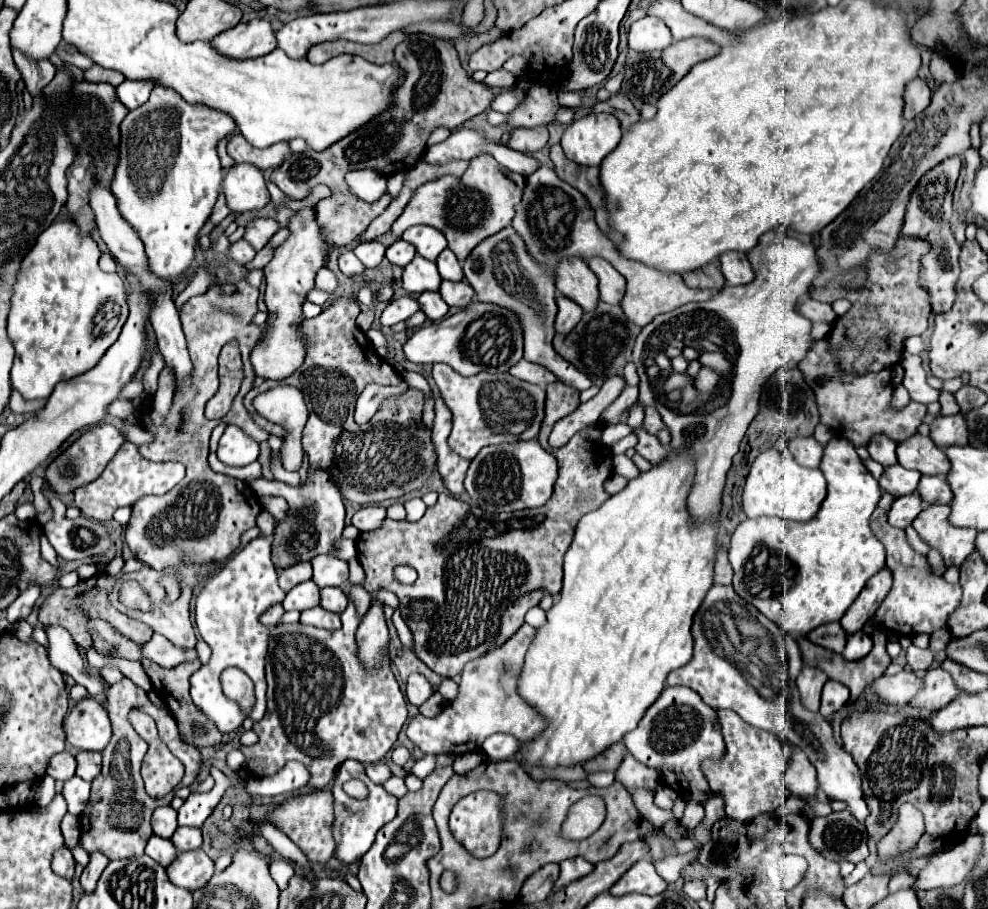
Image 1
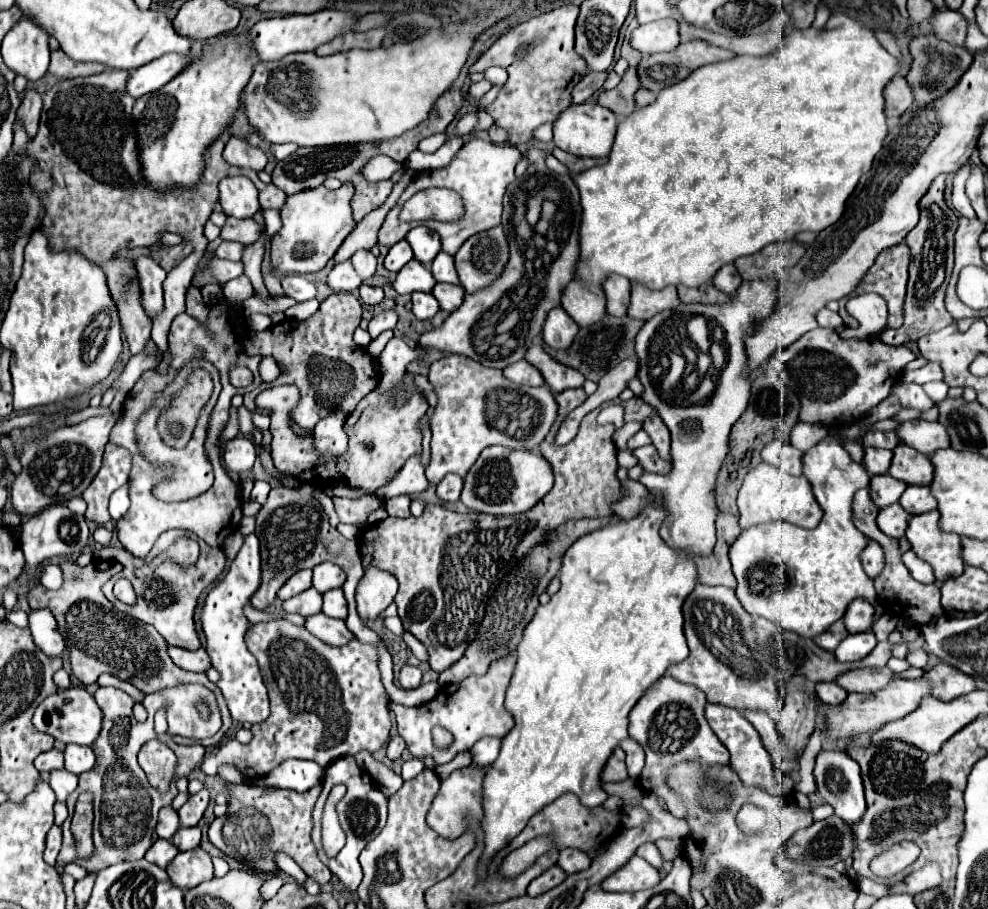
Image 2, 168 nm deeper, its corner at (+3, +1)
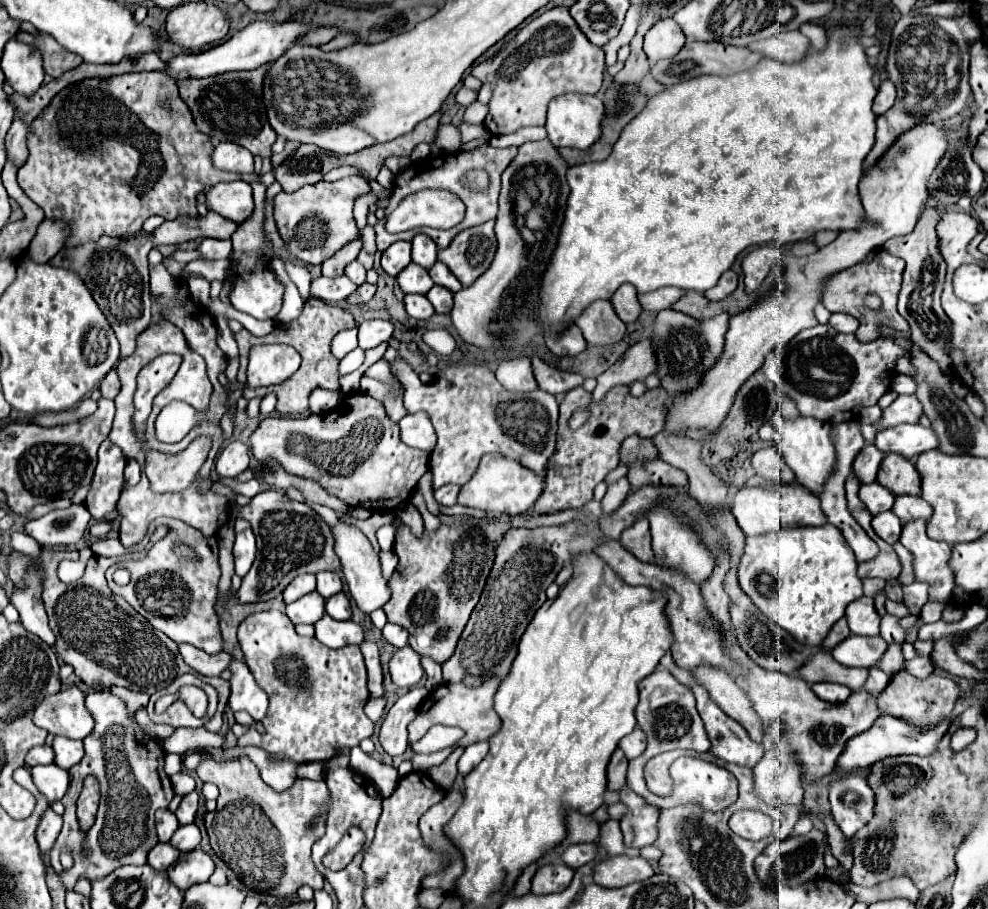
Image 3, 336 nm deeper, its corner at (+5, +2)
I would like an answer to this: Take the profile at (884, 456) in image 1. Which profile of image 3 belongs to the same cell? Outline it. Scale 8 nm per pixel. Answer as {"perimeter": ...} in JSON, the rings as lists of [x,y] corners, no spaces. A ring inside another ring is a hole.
{"perimeter":[[[866,445],[858,453],[858,457],[854,459],[852,469],[854,469],[854,473],[856,473],[856,477],[858,477],[860,483],[866,483],[866,481],[874,481],[876,479],[876,473],[878,473],[878,467],[880,467],[884,455],[886,453],[882,453],[876,445]]]}

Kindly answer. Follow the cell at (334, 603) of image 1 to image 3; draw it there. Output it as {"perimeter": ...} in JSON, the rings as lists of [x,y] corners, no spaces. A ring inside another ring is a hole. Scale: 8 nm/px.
{"perimeter":[[[336,593],[332,595],[330,599],[326,599],[326,613],[332,617],[332,619],[338,619],[338,621],[346,621],[350,619],[352,611],[350,611],[350,601],[344,593]]]}

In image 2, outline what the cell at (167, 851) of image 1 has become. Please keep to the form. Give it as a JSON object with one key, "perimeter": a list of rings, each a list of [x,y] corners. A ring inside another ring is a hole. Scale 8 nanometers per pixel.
{"perimeter":[[[156,840],[156,842],[152,844],[152,848],[146,852],[144,858],[146,858],[148,862],[160,866],[160,868],[166,868],[166,866],[174,860],[176,854],[178,854],[178,848],[176,848],[170,840]]]}

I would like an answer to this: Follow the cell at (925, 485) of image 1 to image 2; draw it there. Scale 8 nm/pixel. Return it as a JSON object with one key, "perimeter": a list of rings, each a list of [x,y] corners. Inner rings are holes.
{"perimeter":[[[908,486],[904,490],[904,494],[900,496],[900,504],[904,504],[904,510],[908,510],[910,516],[932,512],[938,506],[938,502],[930,494],[928,486]]]}

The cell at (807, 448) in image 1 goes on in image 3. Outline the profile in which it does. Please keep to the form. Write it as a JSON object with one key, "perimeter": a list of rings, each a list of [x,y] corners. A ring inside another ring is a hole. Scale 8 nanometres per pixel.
{"perimeter":[[[774,445],[756,451],[752,457],[752,467],[762,479],[770,479],[774,483],[794,483],[796,481],[796,475],[786,465],[784,457]]]}

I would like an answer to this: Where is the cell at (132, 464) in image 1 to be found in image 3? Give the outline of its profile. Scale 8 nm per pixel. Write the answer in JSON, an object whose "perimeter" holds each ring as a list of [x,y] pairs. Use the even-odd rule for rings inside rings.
{"perimeter":[[[106,439],[100,445],[98,467],[86,499],[86,509],[96,521],[102,521],[116,509],[116,501],[120,497],[124,481],[124,467],[126,457],[122,455],[122,449]]]}

